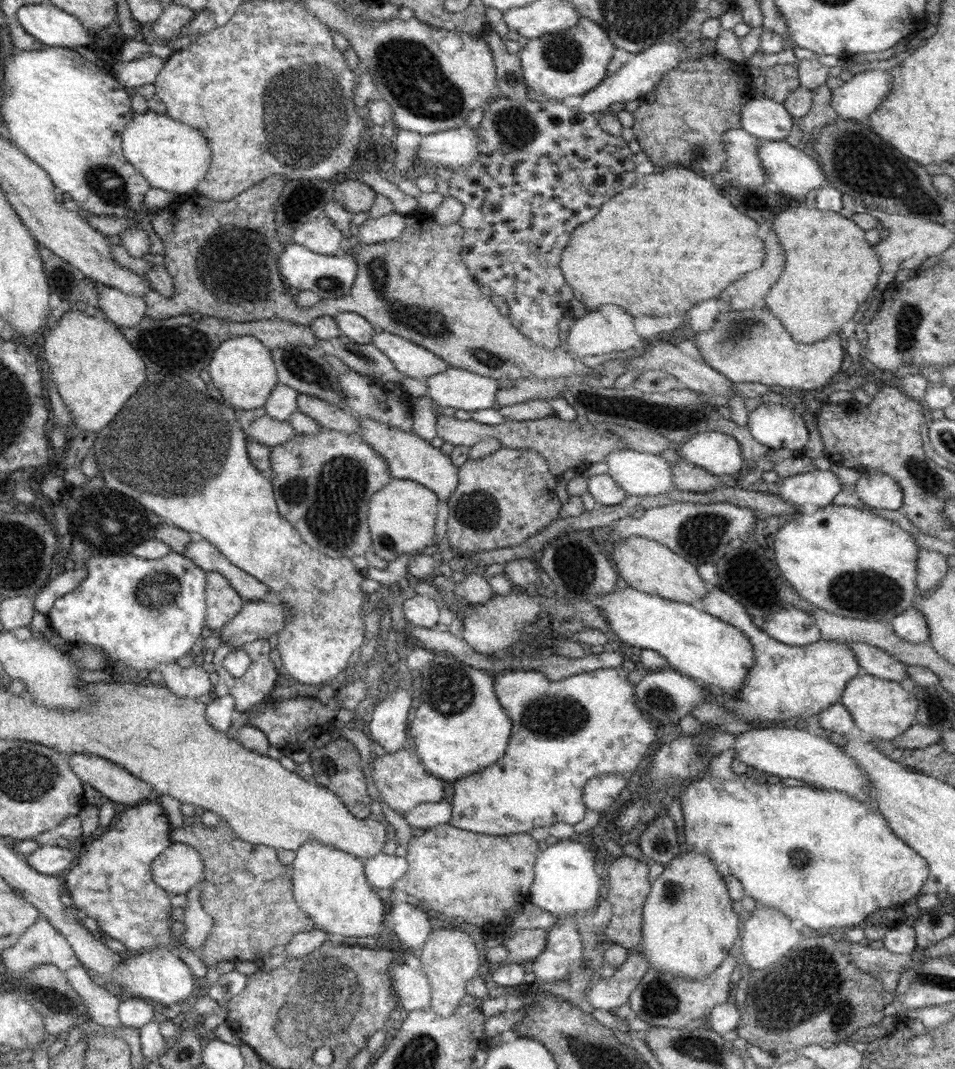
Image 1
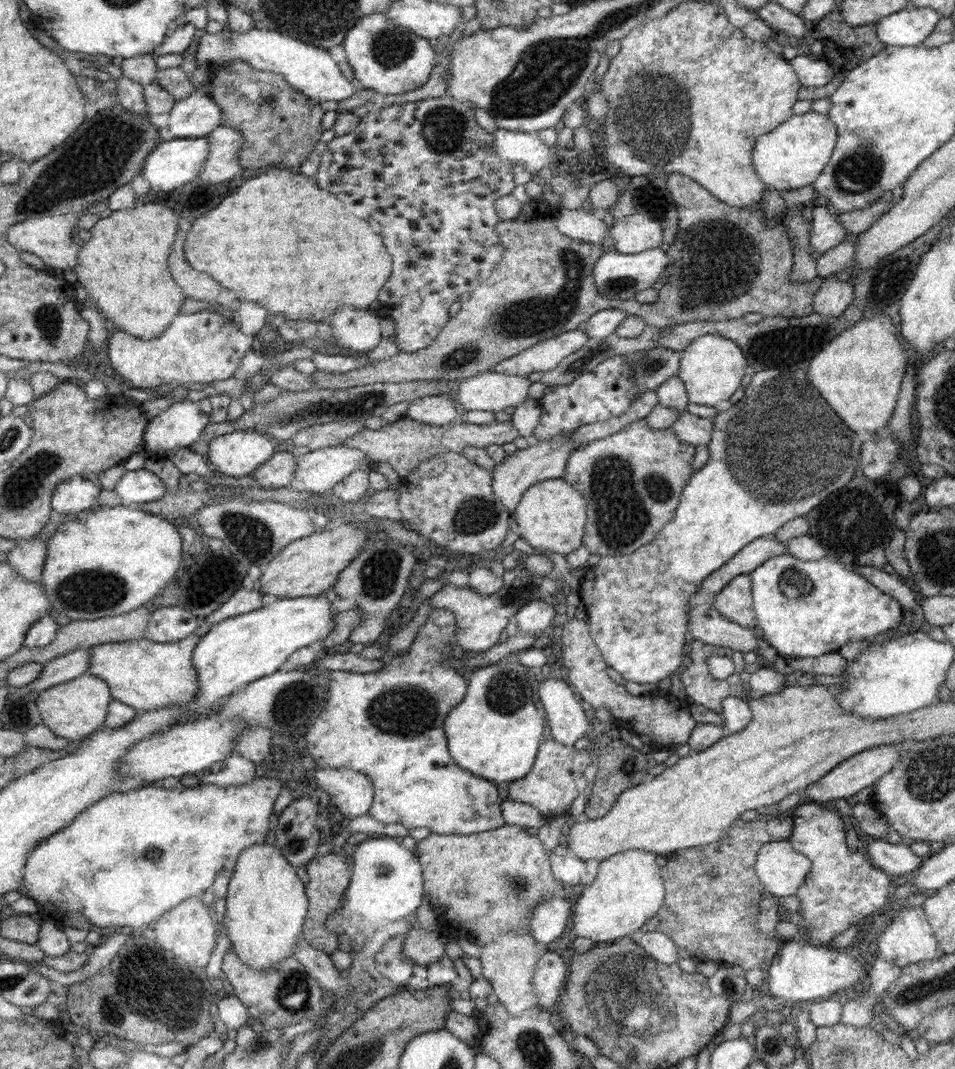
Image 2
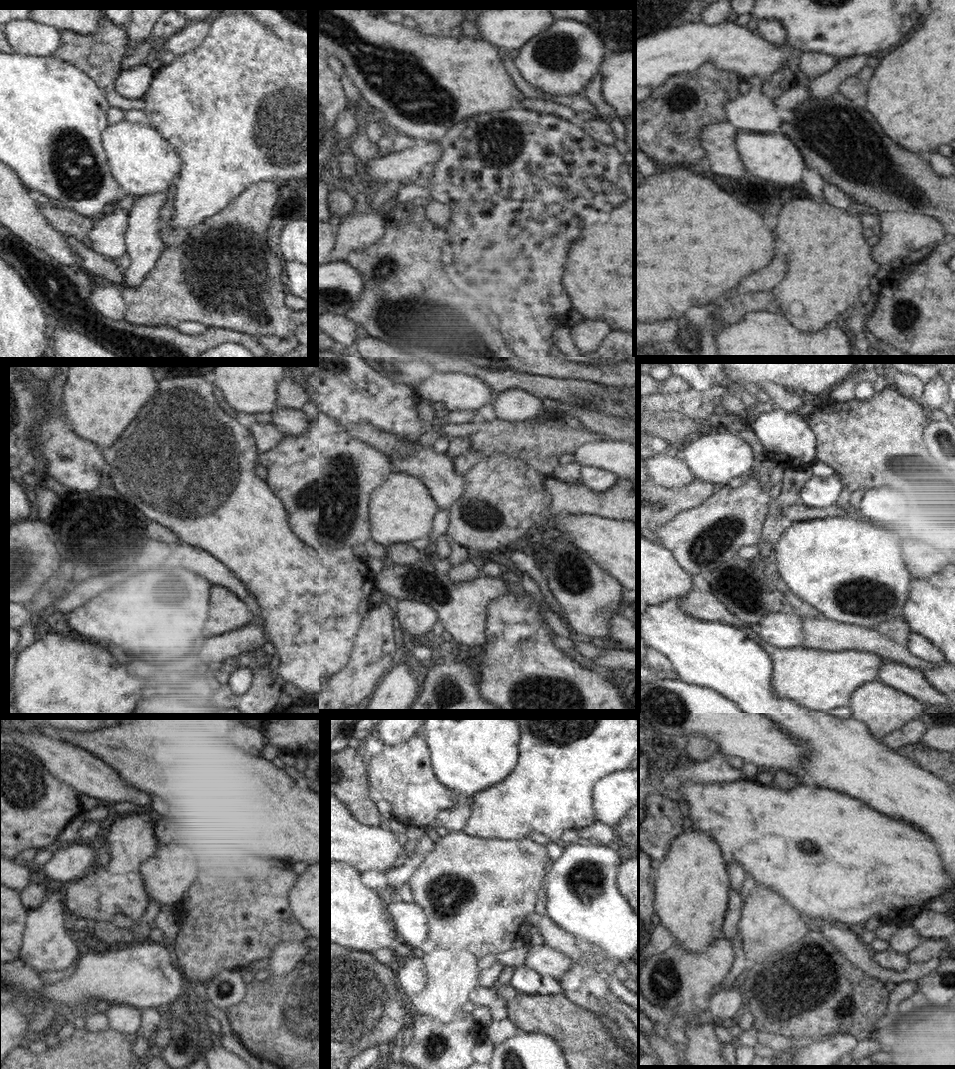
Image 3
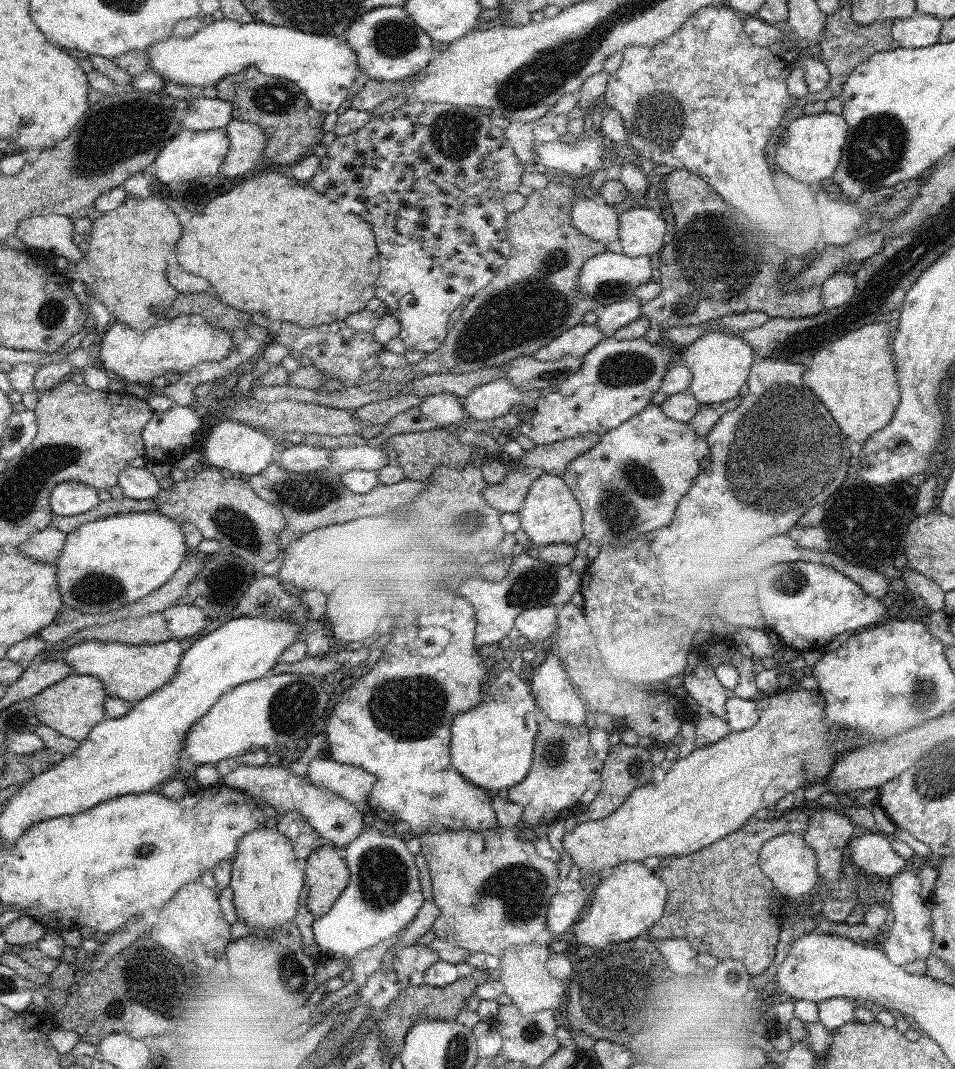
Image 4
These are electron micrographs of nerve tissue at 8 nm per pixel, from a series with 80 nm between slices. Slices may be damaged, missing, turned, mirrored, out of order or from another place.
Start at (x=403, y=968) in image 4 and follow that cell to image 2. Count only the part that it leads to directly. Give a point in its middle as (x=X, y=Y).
(x=425, y=948)

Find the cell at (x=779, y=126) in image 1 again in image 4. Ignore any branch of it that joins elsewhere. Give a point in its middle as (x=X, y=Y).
(x=208, y=114)

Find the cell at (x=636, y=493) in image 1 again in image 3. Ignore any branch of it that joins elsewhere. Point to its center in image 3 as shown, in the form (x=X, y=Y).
(x=619, y=458)

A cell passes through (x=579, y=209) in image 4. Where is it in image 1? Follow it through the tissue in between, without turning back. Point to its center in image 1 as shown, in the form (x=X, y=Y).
(x=373, y=231)

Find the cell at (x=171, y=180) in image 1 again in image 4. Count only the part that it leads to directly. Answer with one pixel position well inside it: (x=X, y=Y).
(x=811, y=148)

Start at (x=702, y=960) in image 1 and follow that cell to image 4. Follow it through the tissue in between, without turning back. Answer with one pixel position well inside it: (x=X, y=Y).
(x=267, y=880)

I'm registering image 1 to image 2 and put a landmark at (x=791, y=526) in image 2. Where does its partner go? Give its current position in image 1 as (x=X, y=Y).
(x=163, y=526)

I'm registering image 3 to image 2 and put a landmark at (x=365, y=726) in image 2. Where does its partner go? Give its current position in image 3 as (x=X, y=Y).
(x=601, y=733)

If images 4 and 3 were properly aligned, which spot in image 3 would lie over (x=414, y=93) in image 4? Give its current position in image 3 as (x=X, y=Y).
(x=535, y=102)

